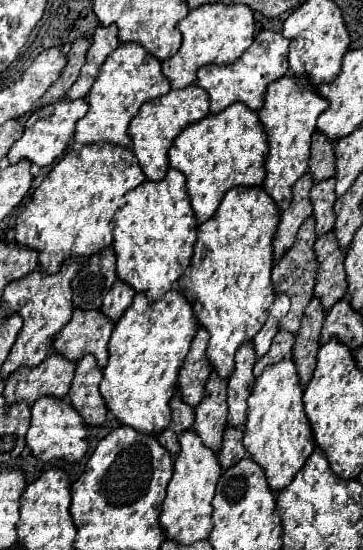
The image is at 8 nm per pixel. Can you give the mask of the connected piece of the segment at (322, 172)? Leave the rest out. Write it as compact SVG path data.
M315 131L315 133L313 133L309 171L313 173L315 183L335 175L335 151L333 151L333 141L331 141L327 135L323 135L321 131Z

